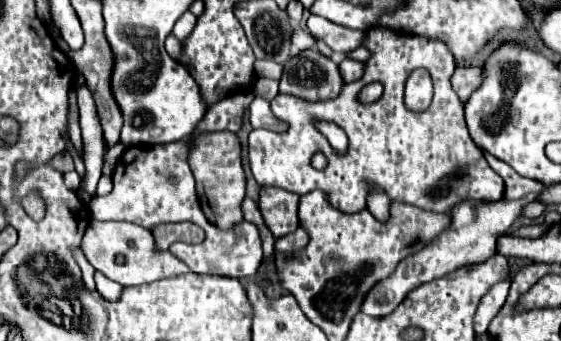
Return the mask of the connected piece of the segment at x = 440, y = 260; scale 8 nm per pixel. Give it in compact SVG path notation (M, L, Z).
M483 151L485 159L491 163L493 171L497 171L503 181L505 181L505 195L501 201L497 201L495 205L459 205L459 209L455 209L453 215L453 223L451 229L447 229L447 233L439 235L439 239L435 239L431 243L431 247L421 249L419 253L407 257L407 261L401 261L395 269L395 273L391 273L391 277L383 279L381 285L375 285L375 289L369 291L369 295L365 297L361 311L365 315L389 315L403 299L405 295L419 287L421 283L433 281L437 277L443 277L463 265L475 265L475 263L483 263L489 257L495 255L495 247L499 237L503 237L509 227L515 223L515 219L519 219L523 215L523 209L539 199L539 193L543 193L545 185L535 181L535 179L527 179L521 177L519 173L515 173L507 163L499 161L497 157L493 157L491 153Z

